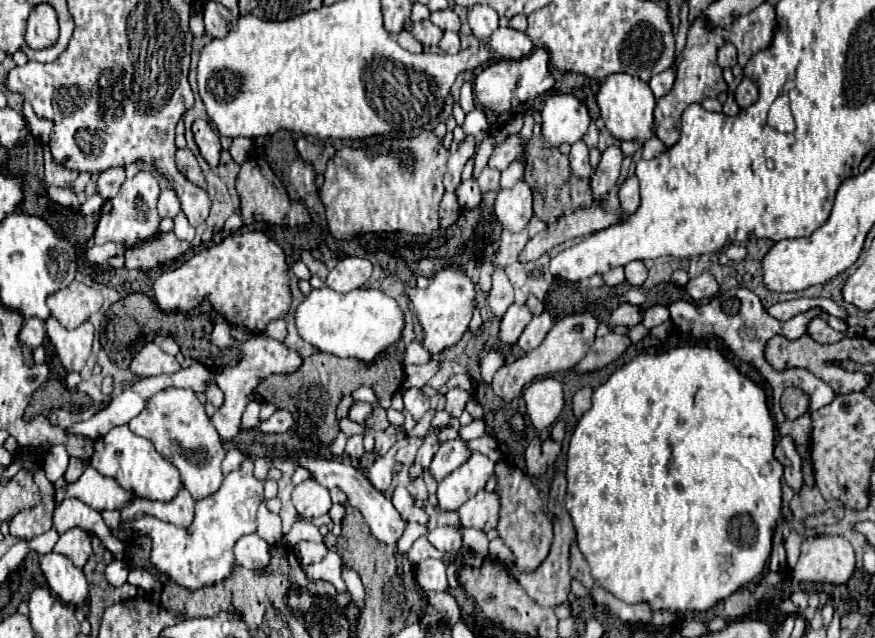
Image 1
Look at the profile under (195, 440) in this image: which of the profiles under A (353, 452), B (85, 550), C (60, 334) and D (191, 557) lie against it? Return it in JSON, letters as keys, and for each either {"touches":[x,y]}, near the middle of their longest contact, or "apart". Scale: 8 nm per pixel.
{"A":"apart","B":"apart","C":"apart","D":{"touches":[212,493]}}

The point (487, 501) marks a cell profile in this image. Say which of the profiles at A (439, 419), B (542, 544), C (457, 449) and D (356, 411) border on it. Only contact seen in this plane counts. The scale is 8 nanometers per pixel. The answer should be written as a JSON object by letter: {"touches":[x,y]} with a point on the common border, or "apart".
{"A":"apart","B":{"touches":[499,507]},"C":"apart","D":"apart"}

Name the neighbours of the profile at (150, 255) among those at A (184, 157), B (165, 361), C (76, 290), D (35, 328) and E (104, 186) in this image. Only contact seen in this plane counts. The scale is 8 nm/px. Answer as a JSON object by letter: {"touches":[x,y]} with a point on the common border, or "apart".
{"A":"apart","B":"apart","C":"apart","D":"apart","E":"apart"}

